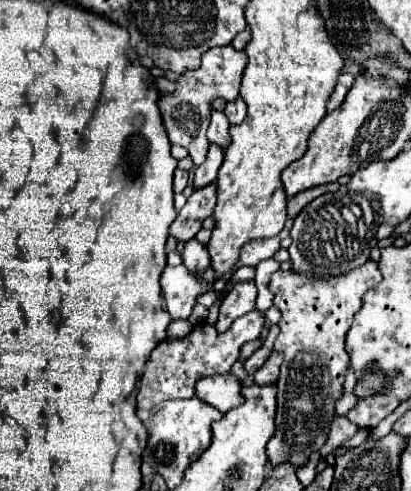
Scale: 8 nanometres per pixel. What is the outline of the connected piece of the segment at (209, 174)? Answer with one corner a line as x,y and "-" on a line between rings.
212,144
210,150
208,150
208,156
204,160
204,164
200,164
196,168
196,172
194,172
194,190
204,188
206,184
212,184
216,180
218,170
222,166
222,158
224,158
222,148
218,148
218,146

